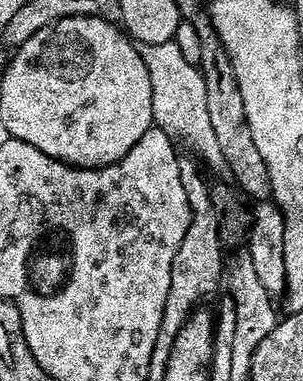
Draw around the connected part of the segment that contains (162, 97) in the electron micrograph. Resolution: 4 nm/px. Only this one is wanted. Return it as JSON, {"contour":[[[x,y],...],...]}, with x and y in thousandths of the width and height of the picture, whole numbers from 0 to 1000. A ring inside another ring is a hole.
{"contour":[[[574,108],[545,118],[505,118],[472,123],[472,157],[492,181],[492,213],[505,223],[505,297],[512,299],[508,331],[535,333],[538,346],[564,365],[604,375],[620,399],[686,451],[749,449],[743,412],[729,402],[716,346],[703,339],[696,310],[690,307],[690,276],[677,257],[677,202],[653,176],[624,171],[611,150],[597,142],[597,129],[584,129]]]}

